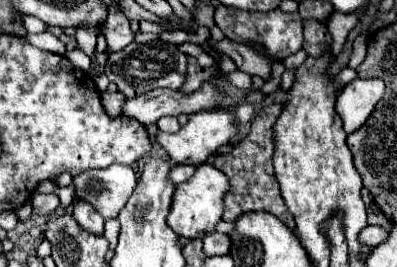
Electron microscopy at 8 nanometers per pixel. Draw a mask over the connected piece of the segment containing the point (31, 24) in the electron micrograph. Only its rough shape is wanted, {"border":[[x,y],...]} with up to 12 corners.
{"border":[[22,16],[28,32],[44,32],[46,24],[34,16]]}

